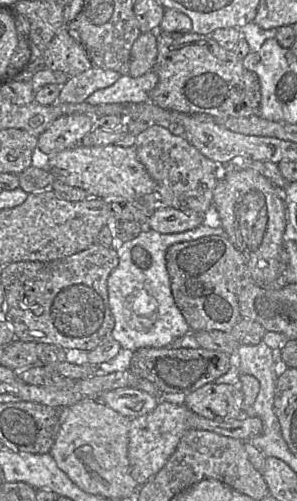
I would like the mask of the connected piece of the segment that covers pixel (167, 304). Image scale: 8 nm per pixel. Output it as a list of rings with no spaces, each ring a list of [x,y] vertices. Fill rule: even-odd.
[[[204,225],[172,234],[163,234],[146,228],[133,240],[115,245],[119,263],[109,275],[107,286],[109,306],[114,318],[111,335],[123,349],[134,352],[140,348],[164,348],[177,338],[192,332],[175,304],[165,254],[175,243],[214,234],[218,235],[218,227]]]

